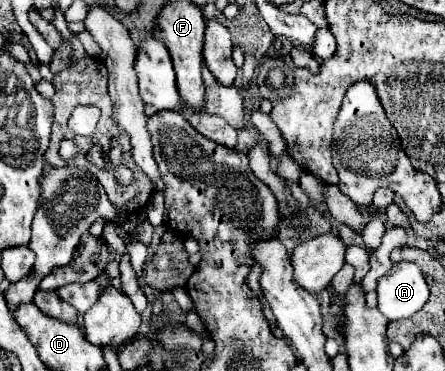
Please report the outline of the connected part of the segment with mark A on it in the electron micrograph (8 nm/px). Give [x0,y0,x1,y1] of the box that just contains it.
[377,262,429,320]

